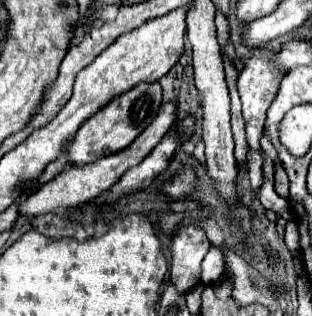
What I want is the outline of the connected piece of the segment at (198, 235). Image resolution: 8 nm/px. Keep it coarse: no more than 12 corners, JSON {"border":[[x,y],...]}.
{"border":[[200,227],[174,235],[170,281],[182,293],[200,283],[210,241]]}

